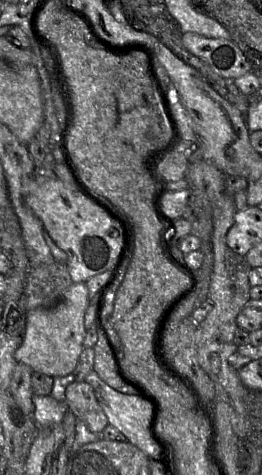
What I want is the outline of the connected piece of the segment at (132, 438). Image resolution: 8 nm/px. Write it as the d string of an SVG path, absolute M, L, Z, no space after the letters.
M91 370L85 376L84 381L92 387L95 397L107 418L108 424L117 429L125 437L126 441L140 449L149 459L156 459L159 454L159 447L151 439L148 432L151 404L136 394L125 394L113 389L94 370Z

